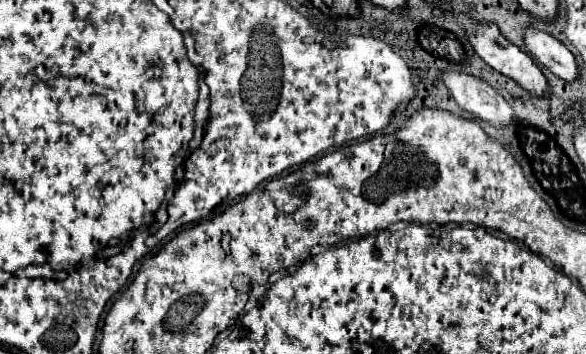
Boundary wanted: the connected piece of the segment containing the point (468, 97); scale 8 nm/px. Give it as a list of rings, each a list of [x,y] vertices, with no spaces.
[[[453,70],[443,72],[441,78],[445,86],[451,90],[455,102],[465,112],[473,114],[479,120],[489,122],[495,128],[503,128],[513,122],[511,106],[487,82],[463,72],[453,72]]]

